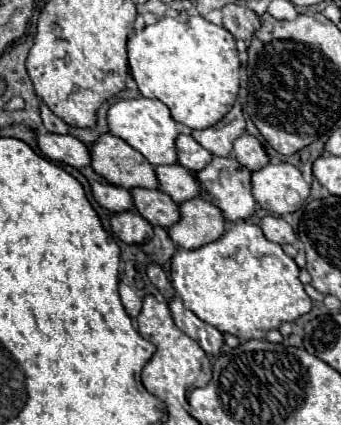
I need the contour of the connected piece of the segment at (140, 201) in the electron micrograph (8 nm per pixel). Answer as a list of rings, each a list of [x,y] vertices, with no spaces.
[[[135,187],[131,189],[131,197],[133,197],[133,205],[137,213],[145,217],[151,225],[161,225],[167,229],[173,223],[177,223],[181,217],[179,207],[171,201],[169,195],[165,195],[159,189],[151,191],[151,189]]]

